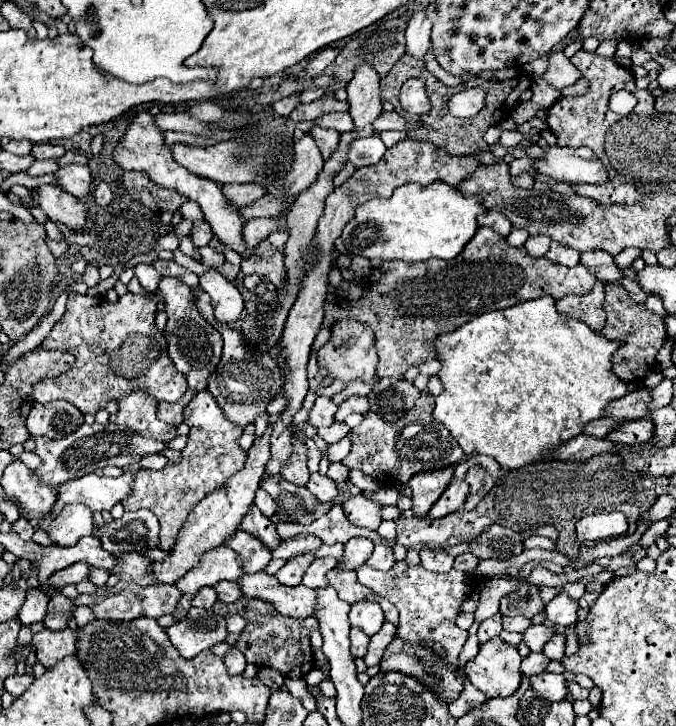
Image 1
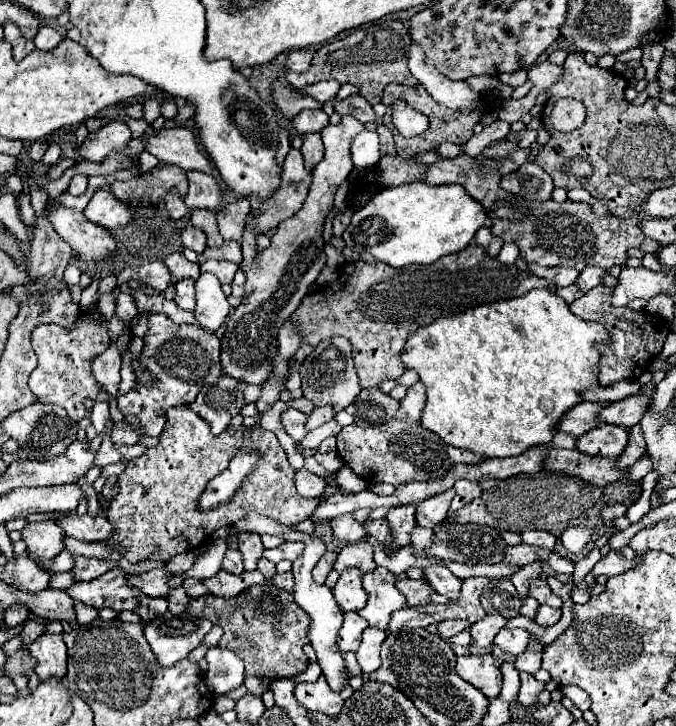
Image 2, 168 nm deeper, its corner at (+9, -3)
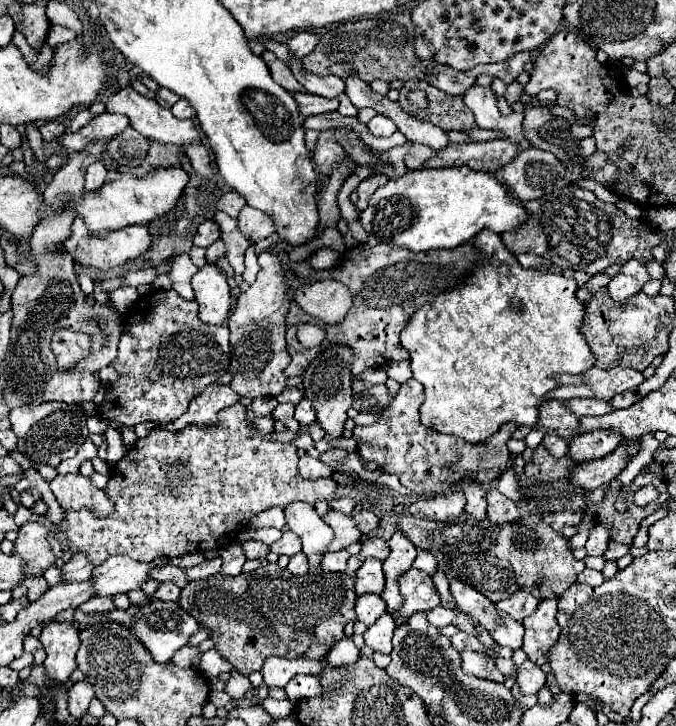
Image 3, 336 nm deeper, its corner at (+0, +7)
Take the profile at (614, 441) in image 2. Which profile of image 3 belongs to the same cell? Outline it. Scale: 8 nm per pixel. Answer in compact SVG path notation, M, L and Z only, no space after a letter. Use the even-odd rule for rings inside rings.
M587 432L587 434L579 434L569 442L569 452L567 456L581 464L581 462L589 462L589 460L597 460L601 456L611 454L619 442L623 438L617 436L615 432Z

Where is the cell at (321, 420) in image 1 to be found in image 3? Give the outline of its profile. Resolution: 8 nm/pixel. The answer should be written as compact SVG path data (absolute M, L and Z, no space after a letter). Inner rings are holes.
M279 404L279 406L271 412L271 418L283 422L291 432L297 432L297 430L299 430L299 424L297 424L297 420L293 418L293 408L295 408L293 404Z

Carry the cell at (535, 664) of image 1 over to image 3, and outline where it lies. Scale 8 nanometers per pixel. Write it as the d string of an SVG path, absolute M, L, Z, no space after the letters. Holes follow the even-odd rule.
M545 600L537 606L537 610L523 620L525 626L525 638L523 638L523 650L527 652L529 660L537 666L543 666L547 662L549 648L559 638L559 624L555 620L557 614L557 600Z

